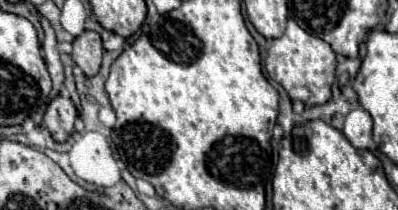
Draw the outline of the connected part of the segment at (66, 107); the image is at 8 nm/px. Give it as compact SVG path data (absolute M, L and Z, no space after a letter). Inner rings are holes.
M57 96L47 104L45 110L45 126L51 132L51 136L57 142L67 140L73 134L73 122L77 119L77 110L75 104L65 98L65 96Z

